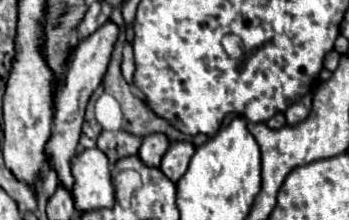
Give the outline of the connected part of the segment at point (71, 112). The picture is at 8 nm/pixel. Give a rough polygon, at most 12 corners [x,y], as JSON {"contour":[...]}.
{"contour":[[118,26],[82,40],[56,98],[48,164],[72,192],[84,110],[104,80]]}

